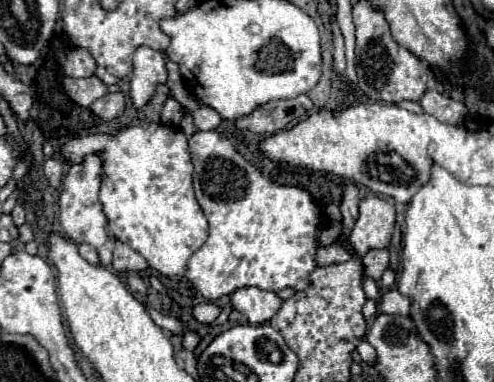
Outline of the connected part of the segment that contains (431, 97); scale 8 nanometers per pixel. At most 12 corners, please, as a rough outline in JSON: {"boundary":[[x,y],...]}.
{"boundary":[[426,91],[420,105],[444,123],[462,123],[464,103]]}

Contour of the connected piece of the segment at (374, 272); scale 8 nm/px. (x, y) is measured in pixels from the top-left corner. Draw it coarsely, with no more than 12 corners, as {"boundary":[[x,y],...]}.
{"boundary":[[372,249],[362,257],[364,273],[382,279],[388,251]]}

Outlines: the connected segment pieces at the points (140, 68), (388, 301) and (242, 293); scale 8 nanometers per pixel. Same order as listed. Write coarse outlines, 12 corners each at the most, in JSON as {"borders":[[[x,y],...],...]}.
{"borders":[[[138,47],[130,75],[130,101],[144,109],[166,83],[160,51]],[[388,289],[380,313],[408,317],[410,299]],[[244,287],[232,307],[252,325],[266,323],[282,301],[272,291]]]}

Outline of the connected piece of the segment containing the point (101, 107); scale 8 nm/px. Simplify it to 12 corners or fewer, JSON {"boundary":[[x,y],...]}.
{"boundary":[[108,93],[90,105],[104,121],[120,117],[126,109],[122,93]]}

